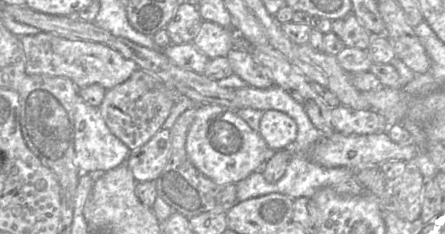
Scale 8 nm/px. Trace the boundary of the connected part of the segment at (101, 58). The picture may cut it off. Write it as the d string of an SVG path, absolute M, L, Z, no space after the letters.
M40 32L20 38L26 57L28 75L48 75L69 78L78 89L98 84L106 90L126 80L139 68L110 47L91 41L69 40L52 33Z

